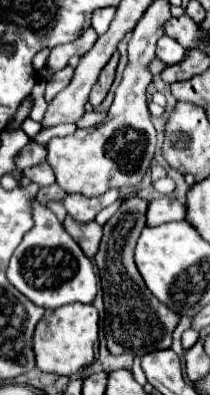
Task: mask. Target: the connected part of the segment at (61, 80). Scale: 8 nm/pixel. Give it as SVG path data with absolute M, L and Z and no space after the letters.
M65 66L63 70L55 72L55 76L47 82L47 90L45 90L45 100L49 102L55 94L59 94L69 82L71 82L71 76L73 76L73 68L71 66Z

